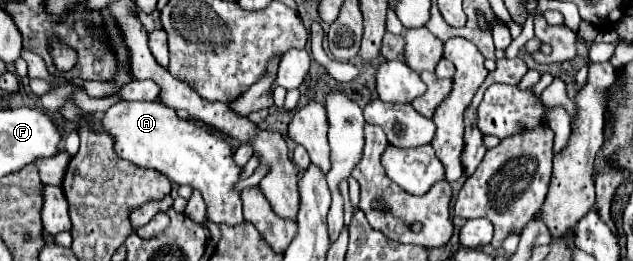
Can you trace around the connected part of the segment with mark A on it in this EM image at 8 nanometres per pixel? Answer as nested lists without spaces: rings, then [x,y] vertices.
[[[120,101],[106,111],[102,127],[114,137],[114,149],[122,159],[138,167],[158,169],[170,181],[198,189],[208,207],[208,221],[226,225],[244,223],[240,191],[234,189],[242,167],[234,163],[234,147],[226,137],[214,135],[190,119],[180,119],[174,109],[156,101]]]

